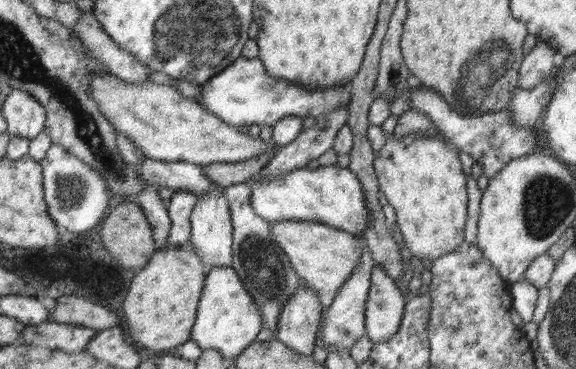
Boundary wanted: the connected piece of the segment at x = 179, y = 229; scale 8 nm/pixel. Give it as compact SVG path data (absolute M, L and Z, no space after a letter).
M179 190L172 194L171 204L168 208L171 218L171 230L169 230L169 238L167 238L169 250L181 248L183 244L189 243L191 214L197 204L196 197L193 193Z

